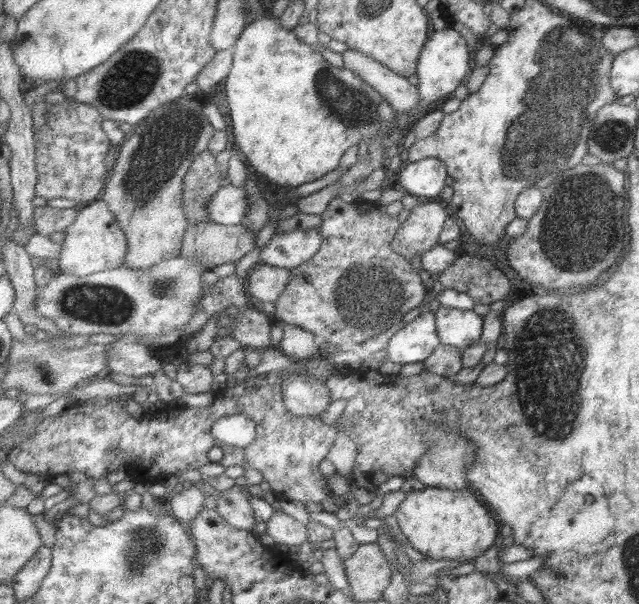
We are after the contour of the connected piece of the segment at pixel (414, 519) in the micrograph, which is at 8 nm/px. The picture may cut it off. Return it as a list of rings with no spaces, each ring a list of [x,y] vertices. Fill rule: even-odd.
[[[468,486],[462,490],[448,490],[446,488],[428,487],[423,490],[411,490],[405,499],[398,505],[394,515],[408,544],[432,560],[473,560],[483,555],[498,538],[498,530],[502,525],[496,516],[489,510],[483,499]]]

